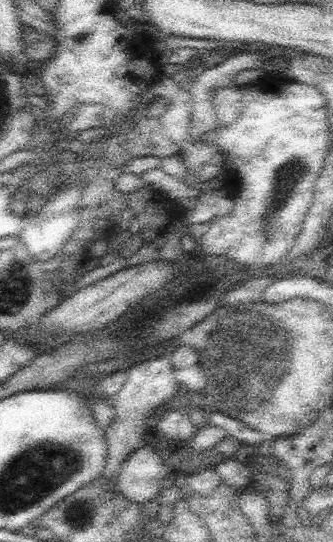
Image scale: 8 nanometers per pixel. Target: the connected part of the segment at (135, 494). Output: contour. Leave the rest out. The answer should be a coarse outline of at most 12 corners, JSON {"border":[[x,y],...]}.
{"border":[[145,442],[119,467],[116,487],[145,504],[171,476]]}

